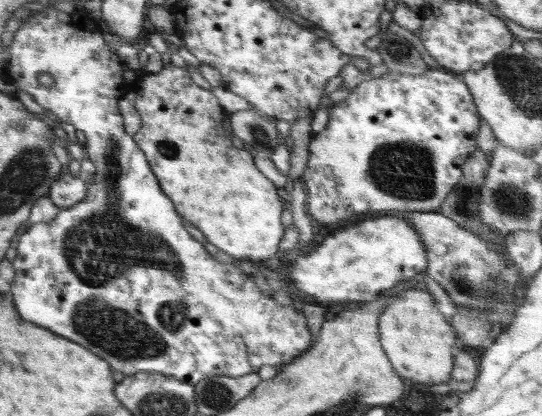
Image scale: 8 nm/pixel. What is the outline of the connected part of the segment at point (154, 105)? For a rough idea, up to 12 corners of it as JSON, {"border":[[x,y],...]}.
{"border":[[187,67],[140,71],[134,140],[176,212],[273,262],[278,187]]}

